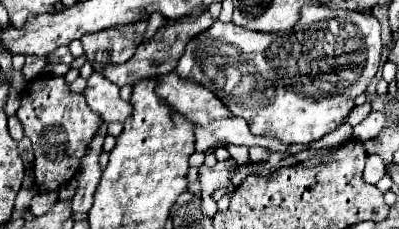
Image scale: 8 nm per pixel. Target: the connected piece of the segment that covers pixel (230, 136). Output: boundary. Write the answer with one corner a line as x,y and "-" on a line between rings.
241,117
219,119
207,127
197,125
195,133
197,133
195,149
199,153
205,153
207,149
211,149
213,145
219,145
219,143
227,143
227,145
233,143
233,145
245,145
245,147
261,145
261,147
267,147
269,151
287,153
287,155
295,155
309,147
309,145
297,145
297,143
285,145
285,143
279,143
279,139
275,139
275,137
255,137
255,135
251,135
247,123

